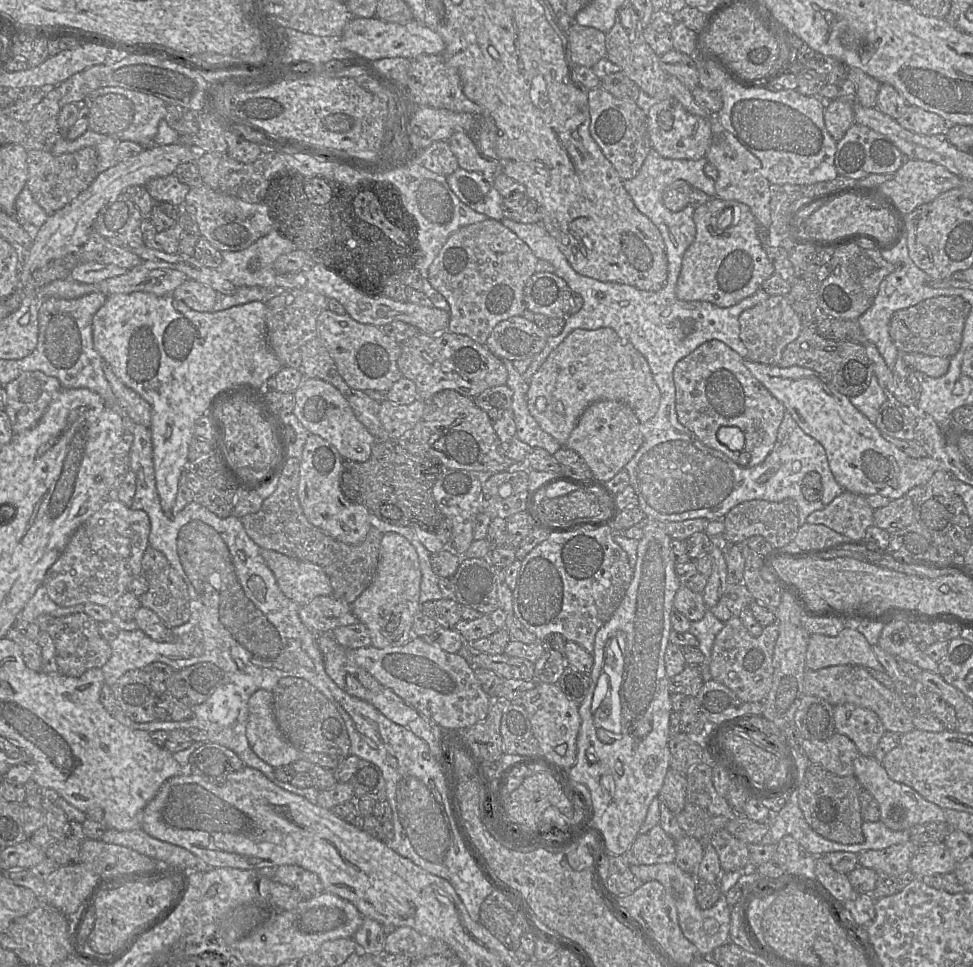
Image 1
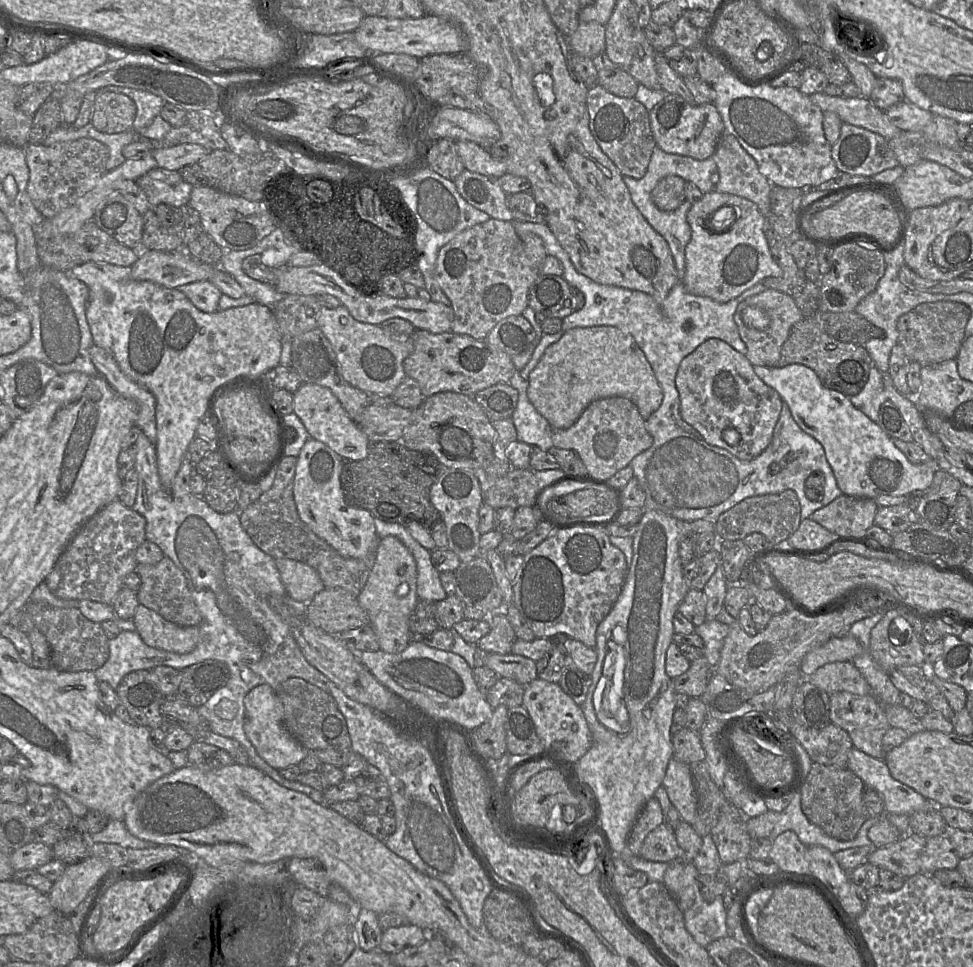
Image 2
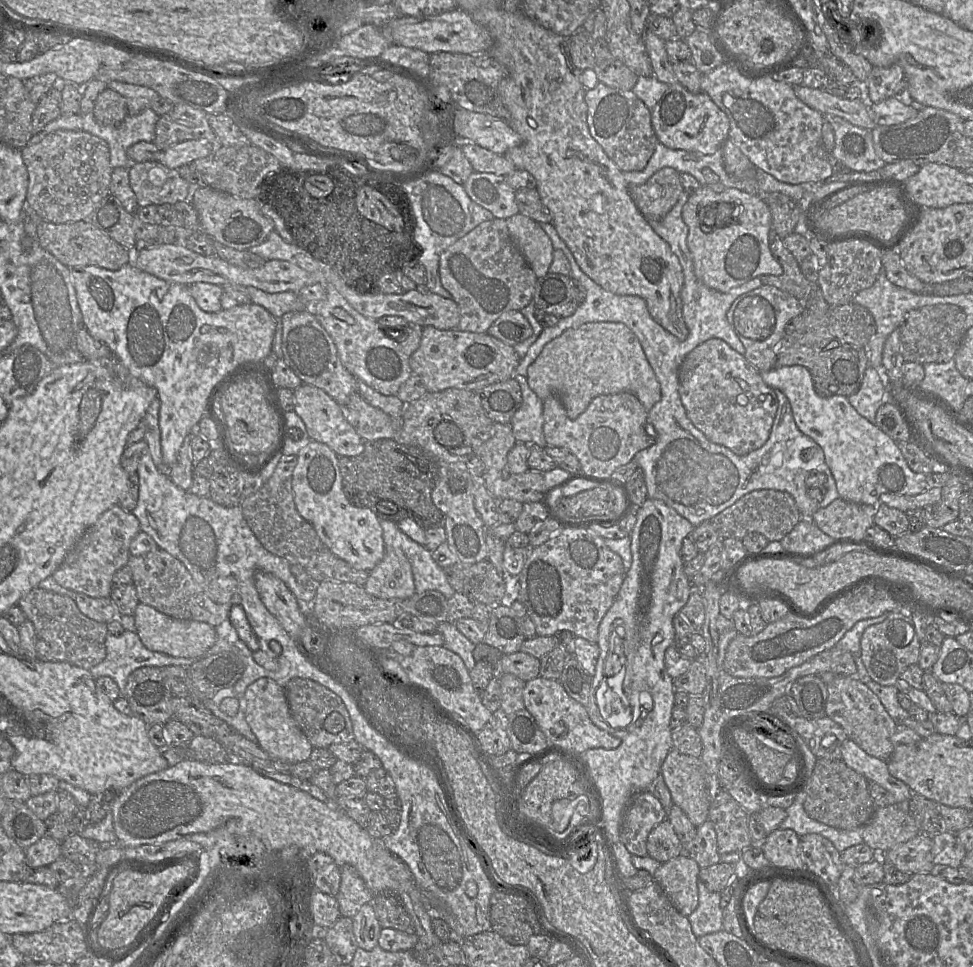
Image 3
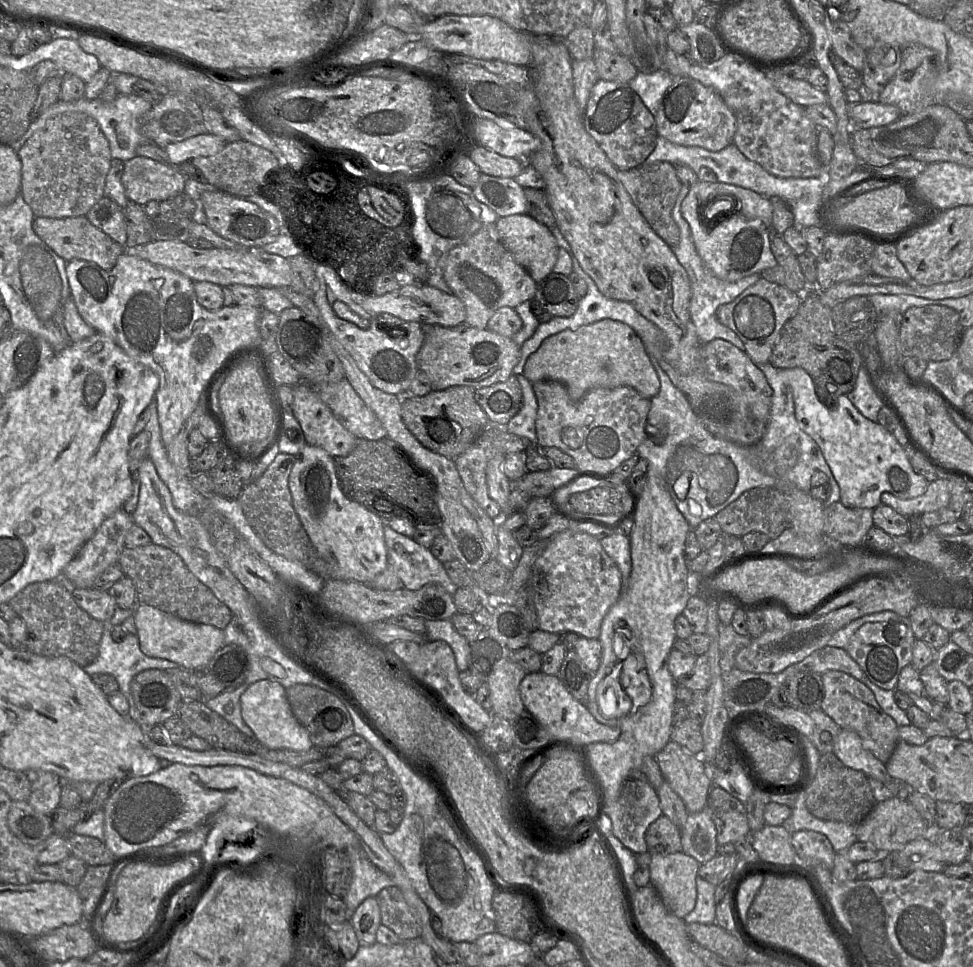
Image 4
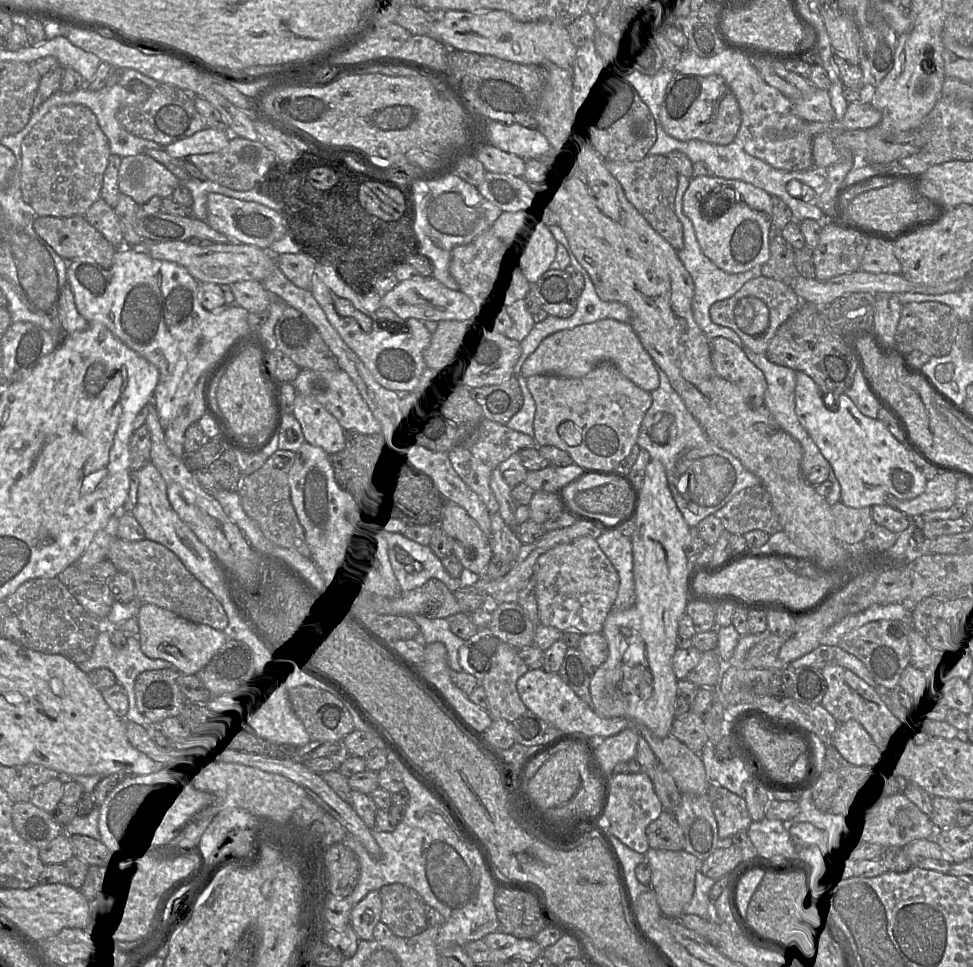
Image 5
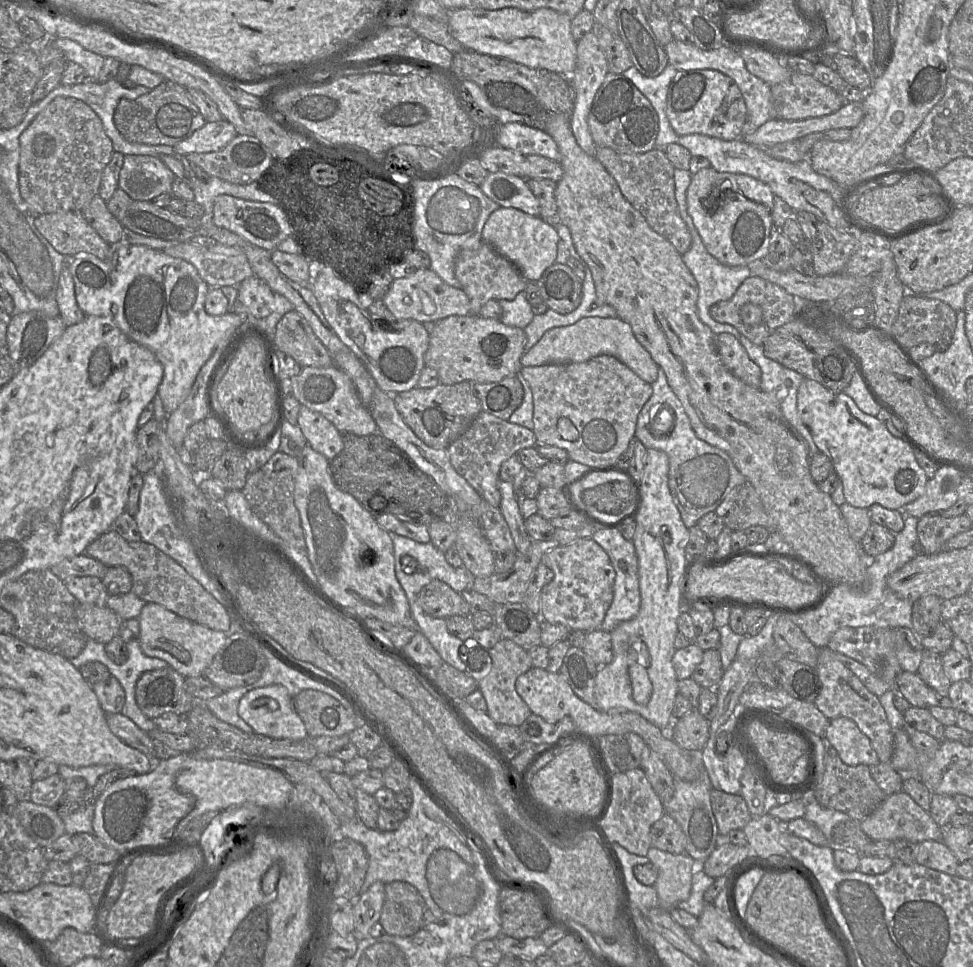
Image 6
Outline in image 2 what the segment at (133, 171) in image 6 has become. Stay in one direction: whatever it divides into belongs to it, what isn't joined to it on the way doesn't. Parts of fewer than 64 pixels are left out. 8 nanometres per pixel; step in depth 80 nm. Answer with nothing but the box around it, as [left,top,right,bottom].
[136,168,193,208]

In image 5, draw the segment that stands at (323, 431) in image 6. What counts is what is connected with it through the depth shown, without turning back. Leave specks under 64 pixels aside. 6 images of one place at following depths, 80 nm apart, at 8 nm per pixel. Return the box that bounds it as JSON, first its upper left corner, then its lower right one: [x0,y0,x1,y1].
[292,393,346,455]

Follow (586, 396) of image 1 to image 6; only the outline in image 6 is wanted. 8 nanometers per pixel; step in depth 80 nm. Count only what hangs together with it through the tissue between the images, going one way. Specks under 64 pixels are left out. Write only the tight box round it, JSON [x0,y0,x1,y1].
[520,317,659,384]

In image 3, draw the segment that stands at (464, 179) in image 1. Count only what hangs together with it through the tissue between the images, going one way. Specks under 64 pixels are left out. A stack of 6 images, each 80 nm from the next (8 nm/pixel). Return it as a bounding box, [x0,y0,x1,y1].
[463,172,519,219]

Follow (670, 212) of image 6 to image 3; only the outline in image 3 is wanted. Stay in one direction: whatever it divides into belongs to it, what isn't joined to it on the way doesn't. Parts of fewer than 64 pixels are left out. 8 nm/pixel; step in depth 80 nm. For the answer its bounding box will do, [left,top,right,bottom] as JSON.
[629,167,684,220]

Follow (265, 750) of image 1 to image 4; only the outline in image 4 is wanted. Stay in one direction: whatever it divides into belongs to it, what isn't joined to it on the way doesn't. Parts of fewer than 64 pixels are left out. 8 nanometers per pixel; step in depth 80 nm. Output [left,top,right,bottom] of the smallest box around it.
[240,680,313,751]

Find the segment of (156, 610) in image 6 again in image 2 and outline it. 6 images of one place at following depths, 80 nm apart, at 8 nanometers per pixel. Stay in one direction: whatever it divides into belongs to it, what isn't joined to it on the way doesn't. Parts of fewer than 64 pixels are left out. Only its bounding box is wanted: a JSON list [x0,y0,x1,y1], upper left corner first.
[133,604,199,654]

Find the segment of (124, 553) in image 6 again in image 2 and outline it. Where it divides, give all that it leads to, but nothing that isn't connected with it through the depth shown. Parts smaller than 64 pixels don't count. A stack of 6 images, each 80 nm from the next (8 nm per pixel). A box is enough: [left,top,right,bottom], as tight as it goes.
[135,556,202,626]

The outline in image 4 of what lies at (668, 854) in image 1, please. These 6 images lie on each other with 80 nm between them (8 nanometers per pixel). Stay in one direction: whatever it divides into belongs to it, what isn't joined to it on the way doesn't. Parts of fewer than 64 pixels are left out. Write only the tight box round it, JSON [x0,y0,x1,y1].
[645,814,682,854]

